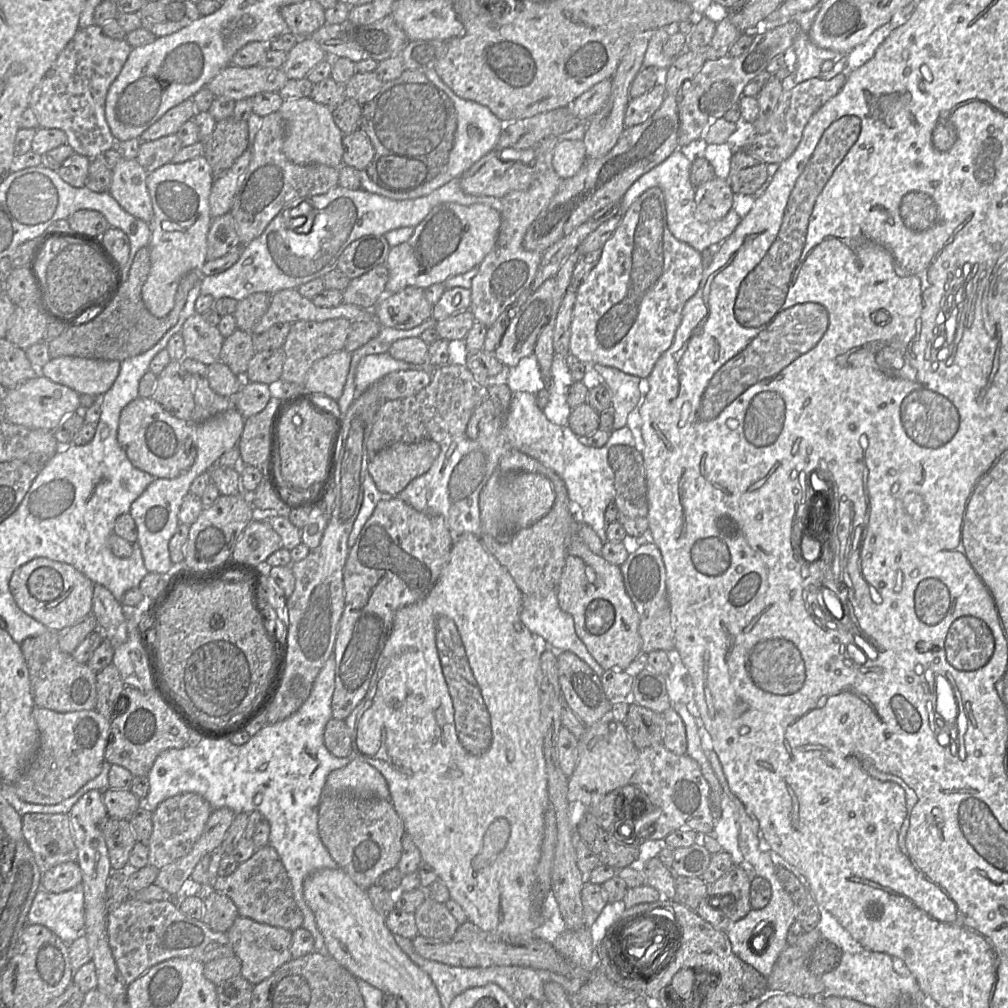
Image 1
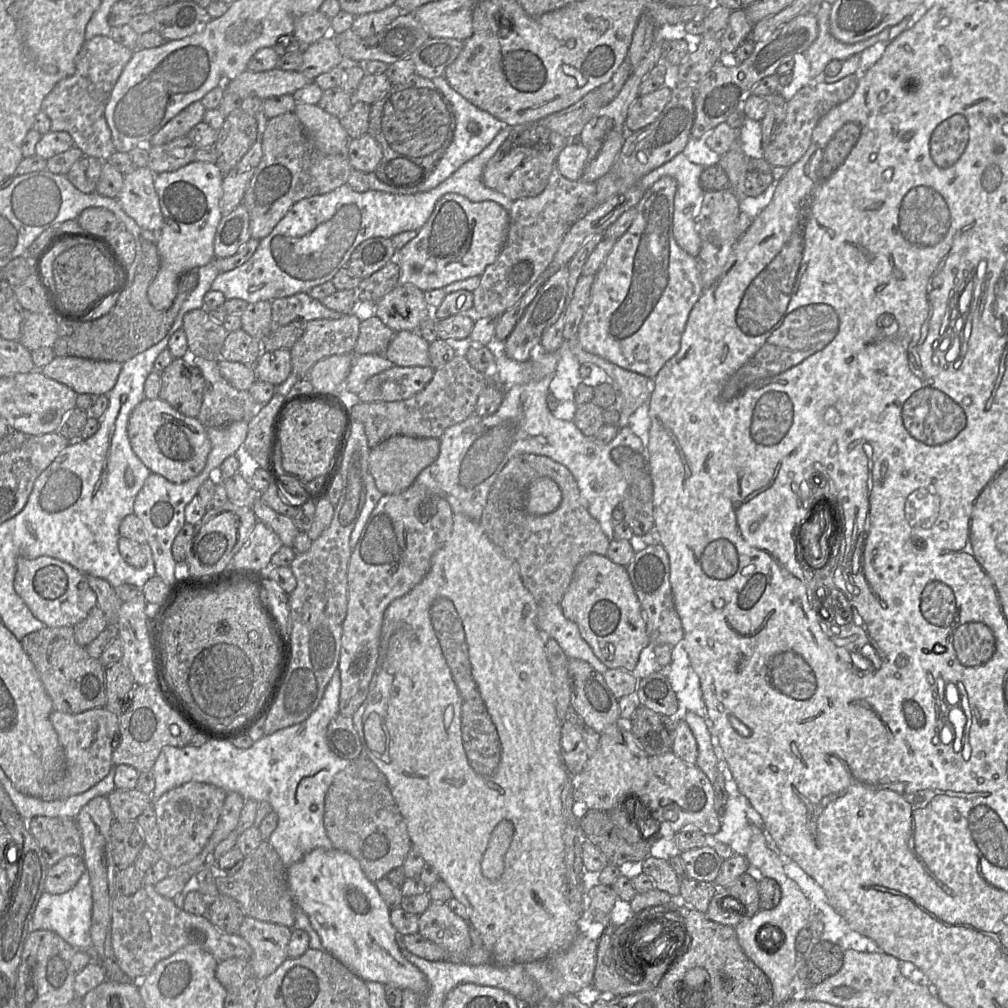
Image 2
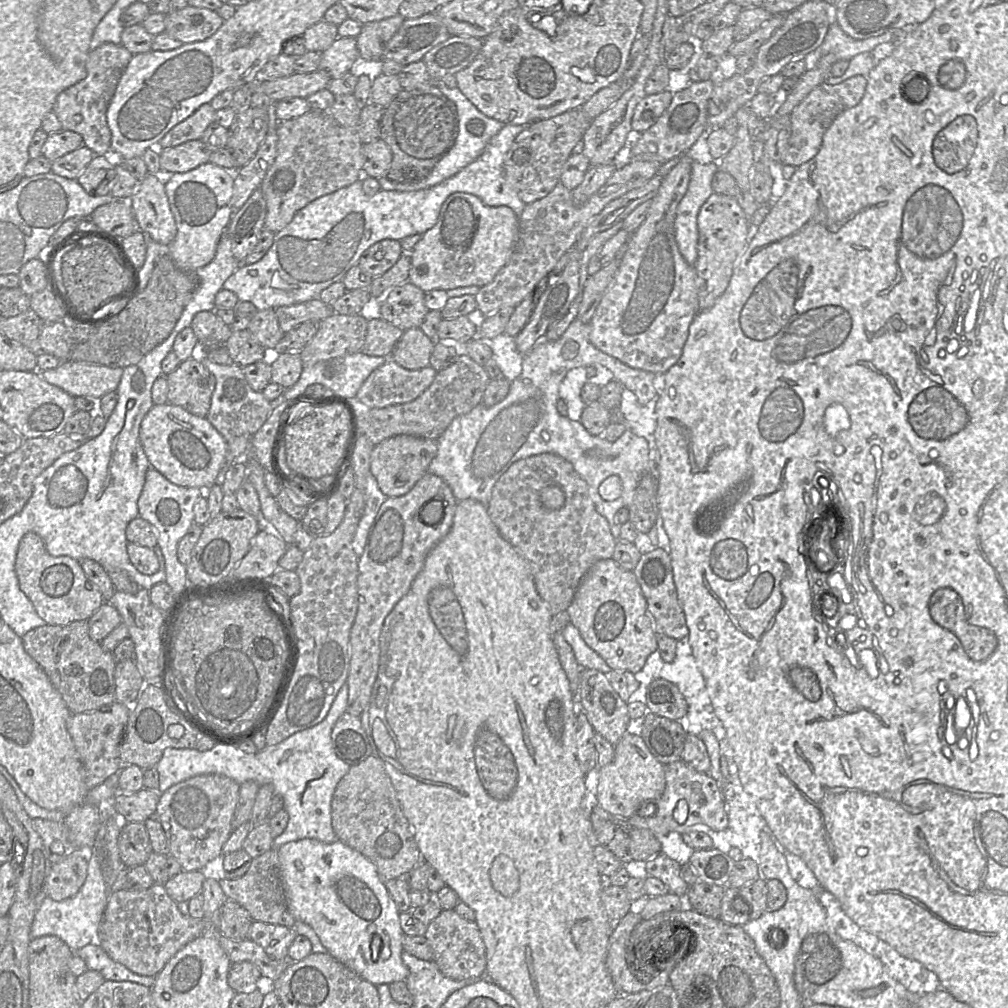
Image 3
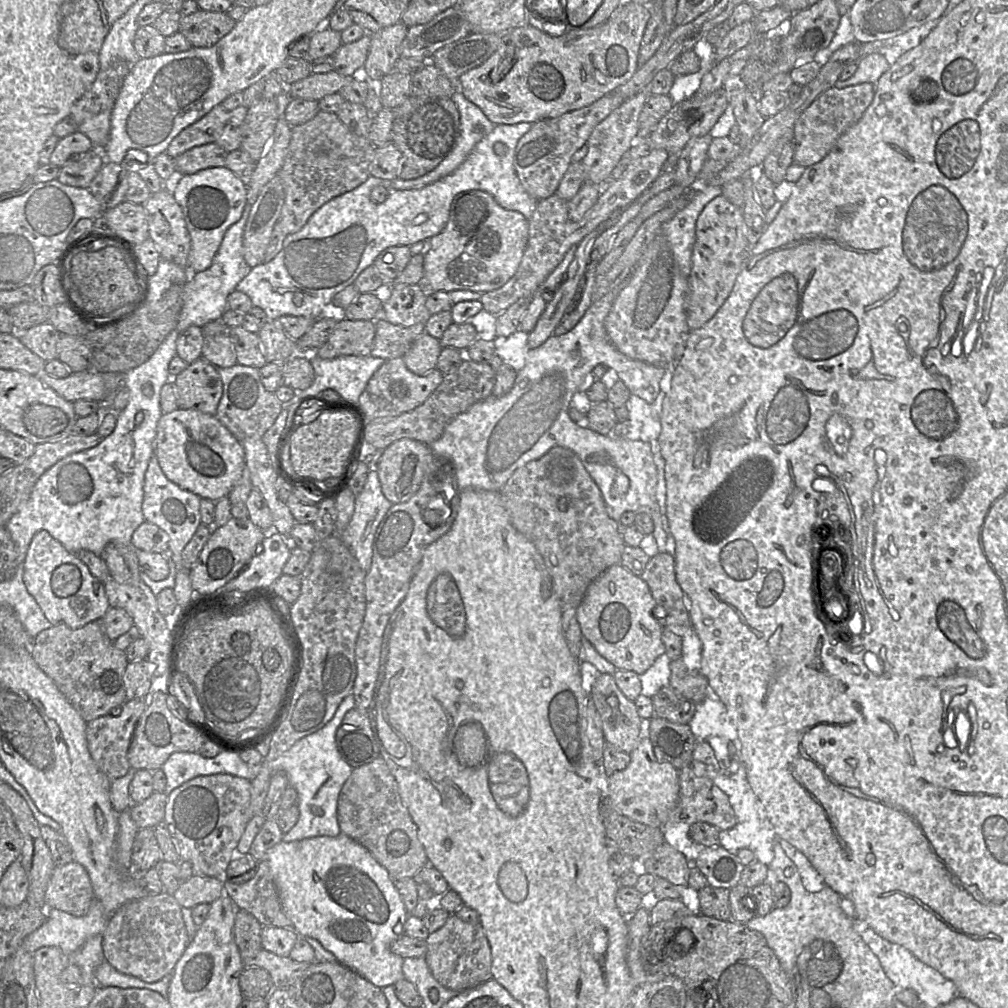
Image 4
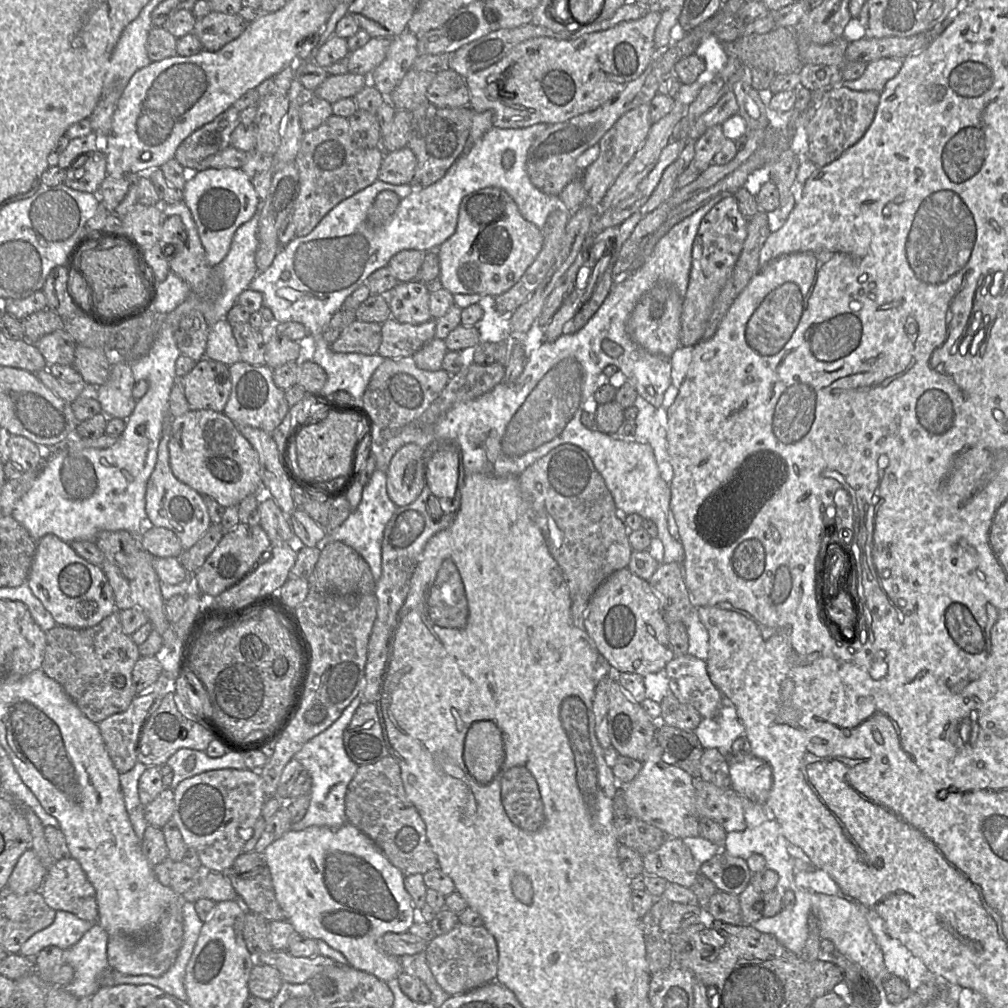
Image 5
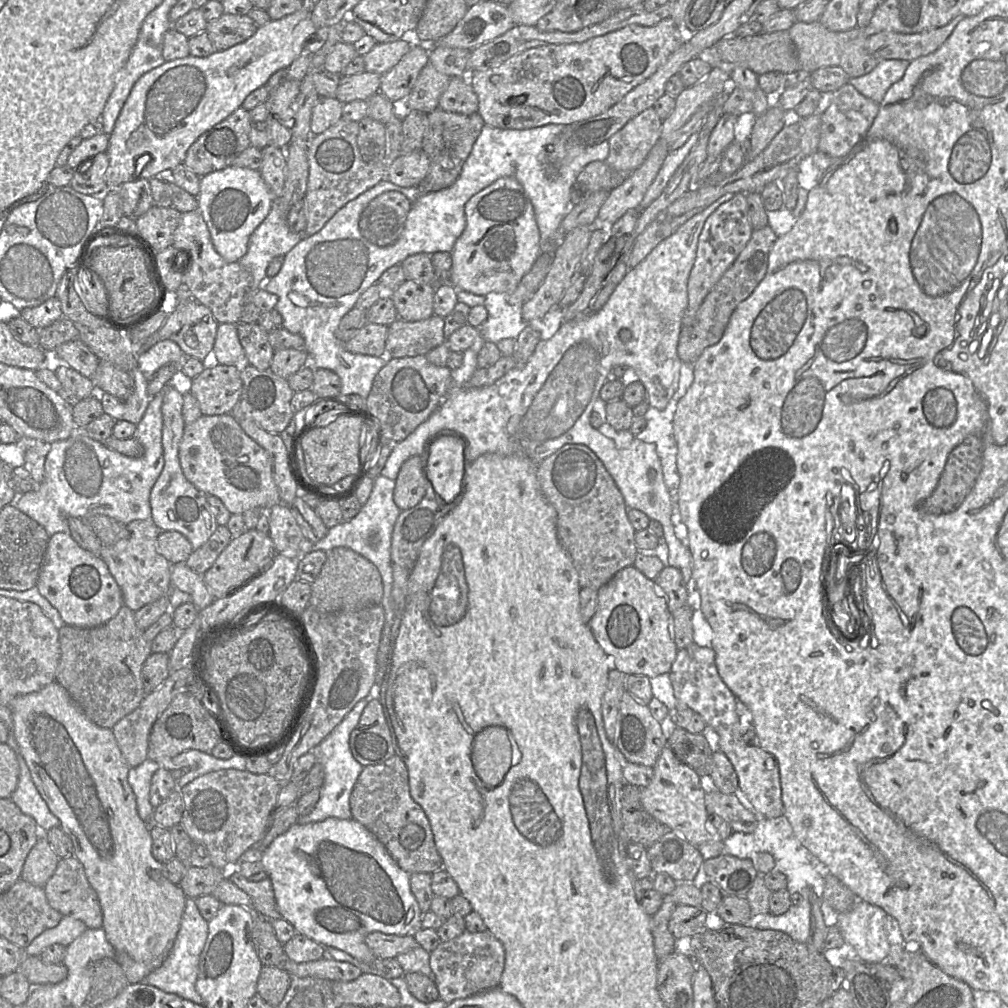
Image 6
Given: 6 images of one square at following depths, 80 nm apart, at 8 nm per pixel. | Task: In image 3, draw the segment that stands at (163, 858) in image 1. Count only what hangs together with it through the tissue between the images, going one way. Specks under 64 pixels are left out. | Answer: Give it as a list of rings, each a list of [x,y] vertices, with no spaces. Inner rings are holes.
[[[218,774],[198,775],[179,782],[161,793],[156,816],[161,822],[169,843],[169,854],[181,865],[182,871],[200,871],[208,862],[222,854],[223,845],[229,839],[232,819],[239,799],[240,784]]]

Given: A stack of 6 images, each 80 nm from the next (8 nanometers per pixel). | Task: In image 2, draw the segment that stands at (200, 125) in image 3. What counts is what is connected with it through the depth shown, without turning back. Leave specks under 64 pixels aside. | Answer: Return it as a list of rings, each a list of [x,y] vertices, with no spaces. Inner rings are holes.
[[[195,101],[182,109],[168,121],[150,140],[151,145],[166,144],[176,138],[187,136],[190,130],[203,121],[205,107],[200,101]]]

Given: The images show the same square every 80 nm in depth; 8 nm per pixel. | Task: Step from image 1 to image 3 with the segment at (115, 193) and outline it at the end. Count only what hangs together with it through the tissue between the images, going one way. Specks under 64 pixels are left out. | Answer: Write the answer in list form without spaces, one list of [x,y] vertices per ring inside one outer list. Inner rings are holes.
[[[149,173],[142,181],[140,189],[136,194],[134,194],[130,199],[122,199],[129,200],[129,203],[132,207],[132,211],[136,221],[138,222],[138,227],[143,233],[149,235],[156,242],[169,246],[172,241],[175,239],[177,234],[177,227],[175,223],[174,216],[170,209],[169,201],[166,195],[164,184],[159,181],[156,176],[152,173]]]

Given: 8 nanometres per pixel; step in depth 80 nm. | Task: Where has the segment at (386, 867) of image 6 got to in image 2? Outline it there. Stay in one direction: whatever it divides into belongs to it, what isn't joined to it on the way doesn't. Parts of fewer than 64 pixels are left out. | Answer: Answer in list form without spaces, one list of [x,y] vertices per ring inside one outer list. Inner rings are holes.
[[[316,848],[286,869],[286,880],[293,902],[308,915],[323,948],[359,978],[365,982],[409,989],[416,994],[429,991],[426,976],[402,955],[397,941],[399,934],[390,921],[390,910],[375,884],[365,876],[357,859],[335,848]]]

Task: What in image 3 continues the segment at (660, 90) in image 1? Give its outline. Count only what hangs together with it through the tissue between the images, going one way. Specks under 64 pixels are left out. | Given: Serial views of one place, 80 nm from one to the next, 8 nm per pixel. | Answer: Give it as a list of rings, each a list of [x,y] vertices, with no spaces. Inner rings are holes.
[[[668,90],[645,95],[634,109],[631,119],[632,130],[644,132],[650,128],[669,106],[671,100],[672,94]]]

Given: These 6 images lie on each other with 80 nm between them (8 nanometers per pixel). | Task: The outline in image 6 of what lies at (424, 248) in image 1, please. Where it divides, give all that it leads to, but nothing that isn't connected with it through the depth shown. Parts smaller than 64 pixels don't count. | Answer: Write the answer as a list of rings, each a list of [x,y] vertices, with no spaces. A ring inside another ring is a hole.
[[[513,176],[501,177],[473,195],[465,204],[466,227],[450,252],[452,267],[448,281],[457,290],[476,295],[488,293],[509,294],[529,272],[542,252],[542,240],[536,222],[534,207],[523,186]]]

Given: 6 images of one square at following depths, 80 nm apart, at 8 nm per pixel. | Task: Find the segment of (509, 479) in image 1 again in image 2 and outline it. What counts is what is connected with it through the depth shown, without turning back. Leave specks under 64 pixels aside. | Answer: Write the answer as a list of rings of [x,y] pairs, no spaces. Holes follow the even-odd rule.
[[[539,478],[527,488],[525,507],[533,515],[545,515],[558,508],[562,493],[558,485],[549,478]]]

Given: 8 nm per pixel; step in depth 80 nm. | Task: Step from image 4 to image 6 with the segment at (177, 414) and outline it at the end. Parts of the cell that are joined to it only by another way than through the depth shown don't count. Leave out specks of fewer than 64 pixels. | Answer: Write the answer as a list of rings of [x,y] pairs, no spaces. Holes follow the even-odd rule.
[[[231,414],[202,415],[195,422],[187,424],[178,456],[185,478],[203,494],[219,498],[231,514],[242,514],[253,508],[269,509],[281,503],[268,453],[243,431]]]

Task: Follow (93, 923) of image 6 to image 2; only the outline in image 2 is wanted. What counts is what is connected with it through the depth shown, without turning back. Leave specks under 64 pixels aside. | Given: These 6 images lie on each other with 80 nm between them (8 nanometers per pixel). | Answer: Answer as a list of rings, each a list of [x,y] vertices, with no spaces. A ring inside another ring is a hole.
[[[81,855],[67,856],[49,867],[45,879],[45,892],[63,894],[71,890],[85,872]]]

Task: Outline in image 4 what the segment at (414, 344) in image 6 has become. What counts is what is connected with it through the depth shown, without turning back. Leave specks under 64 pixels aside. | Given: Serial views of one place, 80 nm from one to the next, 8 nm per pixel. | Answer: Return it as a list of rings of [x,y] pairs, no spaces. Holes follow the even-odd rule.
[[[379,317],[374,322],[376,330],[370,355],[385,360],[402,357],[415,339],[425,332],[424,324],[395,325],[384,317]]]

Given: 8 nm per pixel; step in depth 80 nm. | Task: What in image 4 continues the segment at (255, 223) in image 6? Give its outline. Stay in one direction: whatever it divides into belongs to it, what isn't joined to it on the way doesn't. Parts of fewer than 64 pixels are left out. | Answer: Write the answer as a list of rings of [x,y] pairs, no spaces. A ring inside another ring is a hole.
[[[211,167],[182,176],[172,195],[182,209],[191,238],[187,267],[204,271],[212,264],[228,228],[238,222],[246,210],[246,184],[226,167]]]

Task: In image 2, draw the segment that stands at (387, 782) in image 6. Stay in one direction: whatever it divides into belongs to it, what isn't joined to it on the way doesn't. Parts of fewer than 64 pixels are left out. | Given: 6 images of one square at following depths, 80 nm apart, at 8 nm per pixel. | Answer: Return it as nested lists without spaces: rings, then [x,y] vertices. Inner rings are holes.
[[[353,763],[338,773],[328,788],[324,801],[323,822],[333,848],[346,852],[357,859],[365,876],[373,883],[383,879],[391,870],[402,867],[412,847],[405,820],[387,783],[360,778],[356,773],[356,765]]]

